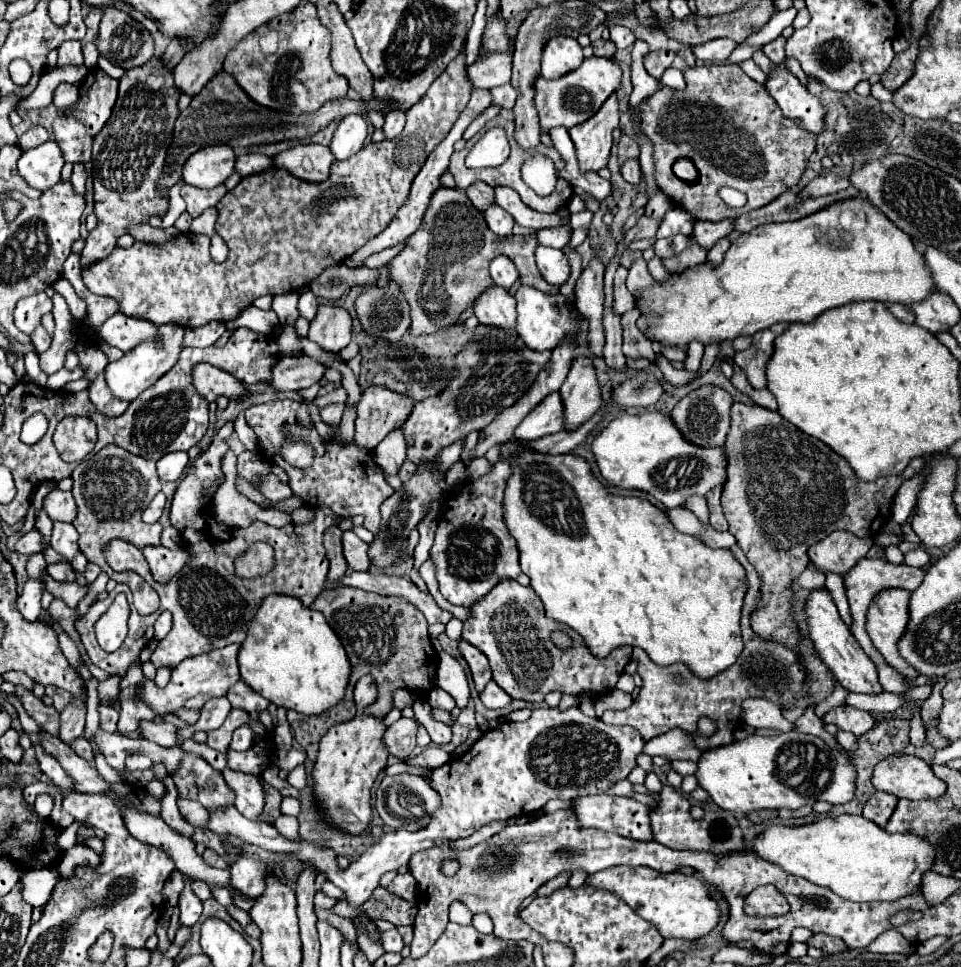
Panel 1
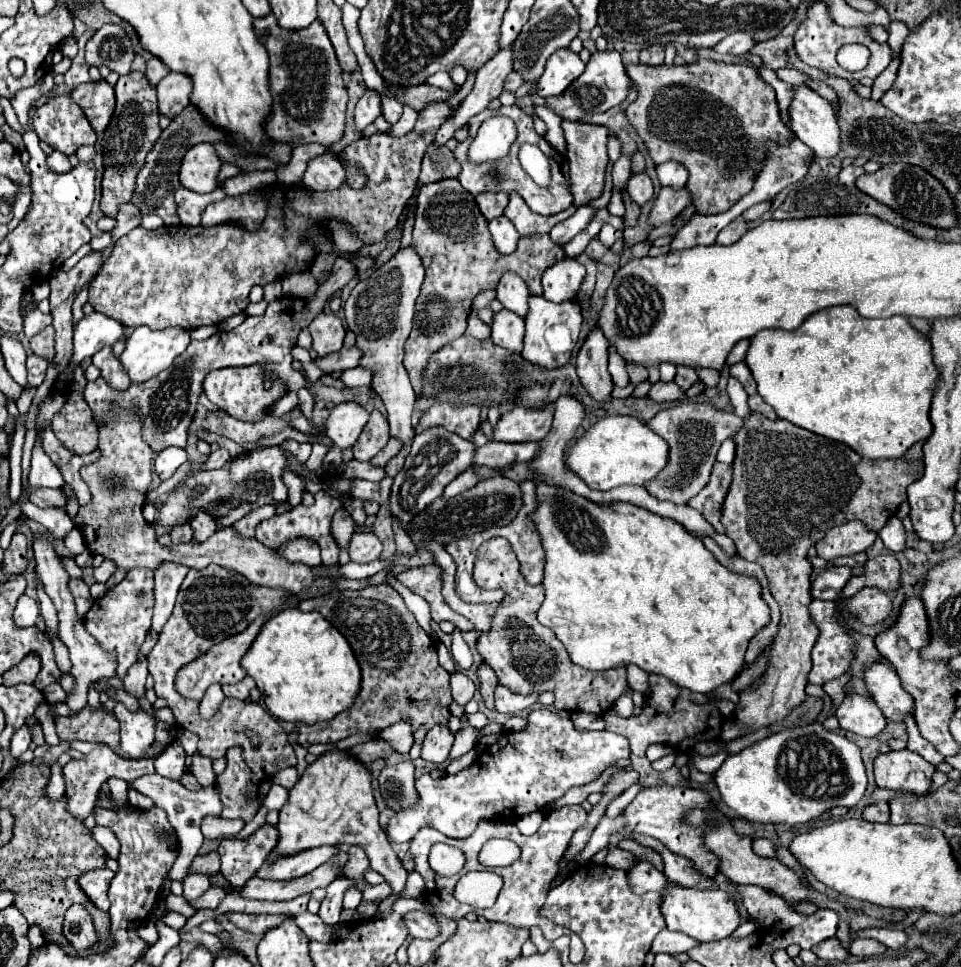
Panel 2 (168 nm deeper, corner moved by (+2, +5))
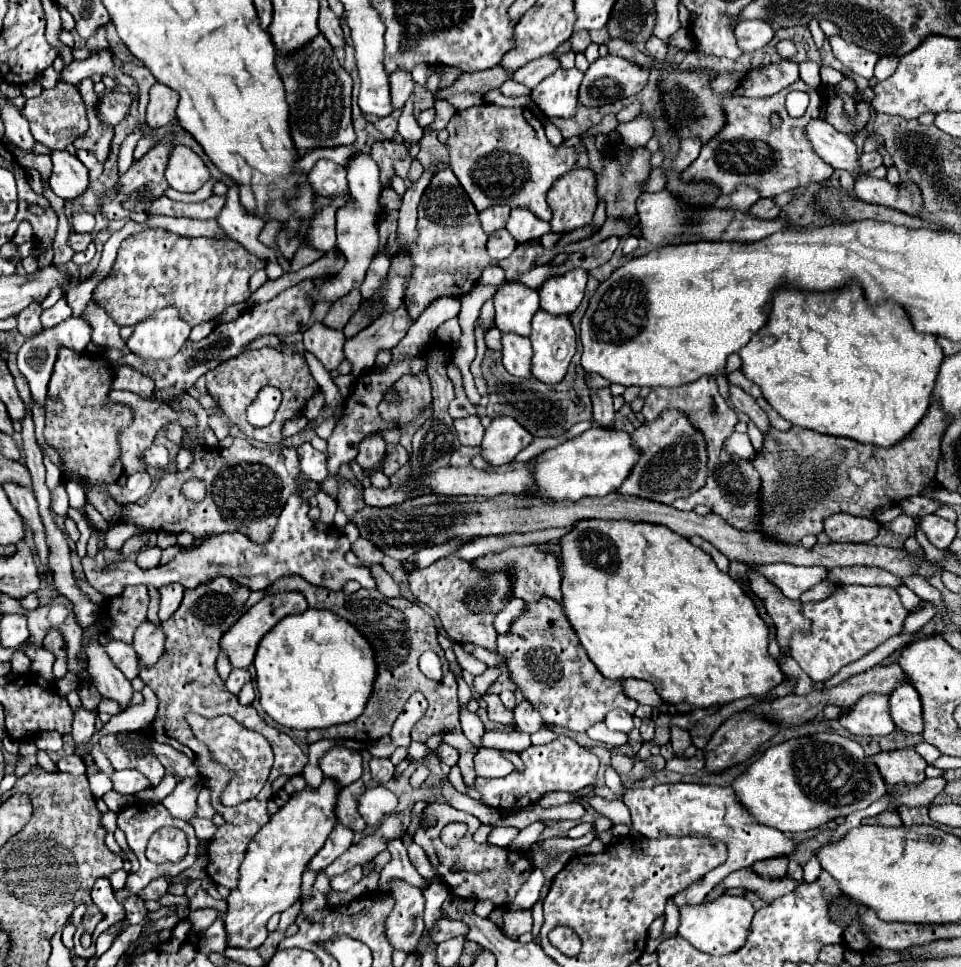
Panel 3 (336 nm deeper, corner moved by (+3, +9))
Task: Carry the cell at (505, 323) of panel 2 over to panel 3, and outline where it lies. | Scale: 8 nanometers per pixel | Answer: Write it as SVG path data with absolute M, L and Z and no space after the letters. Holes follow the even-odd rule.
M504 334L502 336L502 364L504 368L514 374L516 378L532 378L530 360L532 360L532 346L528 338L518 334Z

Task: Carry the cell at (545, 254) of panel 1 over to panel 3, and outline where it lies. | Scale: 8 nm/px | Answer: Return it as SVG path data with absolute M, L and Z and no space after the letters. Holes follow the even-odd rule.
M572 270L564 276L548 278L540 290L540 310L560 316L572 314L584 296L588 274L584 270Z

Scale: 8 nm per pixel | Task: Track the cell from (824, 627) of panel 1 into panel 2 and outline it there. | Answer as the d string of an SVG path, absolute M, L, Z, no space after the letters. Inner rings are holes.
M873 662L863 668L863 680L869 696L887 720L903 720L903 716L913 710L913 698L903 690L891 666Z

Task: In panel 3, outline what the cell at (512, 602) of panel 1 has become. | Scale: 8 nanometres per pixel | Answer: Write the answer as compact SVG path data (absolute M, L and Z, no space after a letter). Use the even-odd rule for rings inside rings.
M550 598L528 604L528 610L512 622L510 634L498 636L498 652L508 658L506 666L512 680L546 724L586 732L614 708L622 708L628 714L638 708L638 702L624 696L622 682L610 682L592 666L588 654L576 642L576 632L568 626L568 618L564 618L564 608Z

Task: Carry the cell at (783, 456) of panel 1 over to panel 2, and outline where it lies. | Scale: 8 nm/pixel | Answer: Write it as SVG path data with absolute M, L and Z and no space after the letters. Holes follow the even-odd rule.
M751 412L745 418L745 428L741 428L737 434L731 436L735 442L735 460L733 460L733 482L727 490L725 502L723 502L723 526L725 534L735 542L737 554L757 562L767 578L769 578L769 590L773 598L777 600L781 608L781 622L779 632L771 640L769 650L763 650L759 654L765 656L767 668L765 672L753 682L755 688L747 686L739 692L739 704L735 718L745 724L745 732L753 732L755 728L771 726L777 720L785 718L789 710L805 700L805 686L807 686L807 674L811 670L811 648L819 636L819 628L815 626L809 604L811 604L811 564L807 562L809 548L825 536L825 532L837 524L845 524L851 520L861 520L869 530L877 532L895 512L899 506L907 500L907 486L921 478L923 474L923 452L921 444L915 444L907 450L903 458L897 460L869 460L853 452L849 446L841 442L833 442L829 438L823 438L819 434L813 434L809 430L803 430L787 420L769 420L767 416L759 412Z

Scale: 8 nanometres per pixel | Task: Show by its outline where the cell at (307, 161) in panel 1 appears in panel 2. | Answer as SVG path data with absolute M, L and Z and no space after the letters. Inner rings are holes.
M331 152L311 158L303 176L303 184L309 190L319 190L319 192L339 188L343 180L345 180L345 170L339 164L337 156Z

